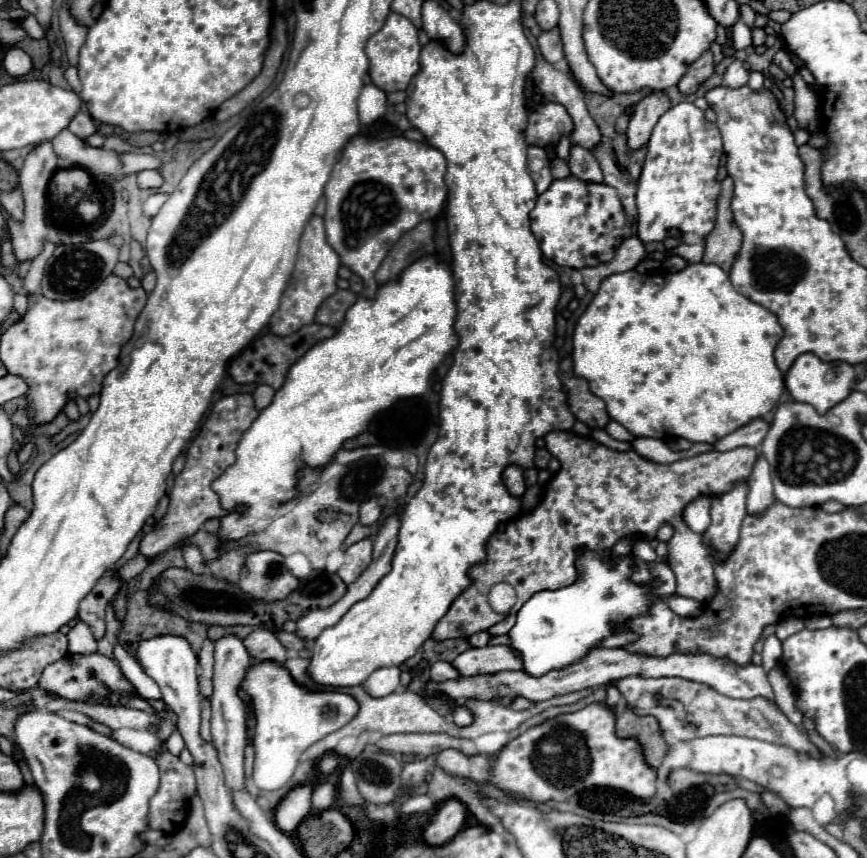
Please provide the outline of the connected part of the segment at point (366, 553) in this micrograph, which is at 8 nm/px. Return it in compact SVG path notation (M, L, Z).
M364 538L364 540L352 544L350 548L346 548L344 556L346 556L346 562L340 566L338 576L340 576L346 584L350 584L350 582L354 582L354 580L366 570L366 566L370 564L372 538Z

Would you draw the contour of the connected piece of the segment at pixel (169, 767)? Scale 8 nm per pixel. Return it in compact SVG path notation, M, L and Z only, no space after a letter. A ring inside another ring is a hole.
M168 750L158 752L156 764L160 768L160 788L158 792L150 798L150 808L148 808L148 828L160 830L166 836L174 836L182 830L188 818L188 802L196 794L196 778L194 778L194 768L180 762L178 756L170 754Z

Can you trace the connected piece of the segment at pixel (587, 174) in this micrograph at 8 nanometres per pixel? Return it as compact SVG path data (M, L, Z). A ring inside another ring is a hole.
M572 144L568 166L570 166L570 172L580 180L602 182L602 170L598 168L598 162L594 160L594 154L588 148Z

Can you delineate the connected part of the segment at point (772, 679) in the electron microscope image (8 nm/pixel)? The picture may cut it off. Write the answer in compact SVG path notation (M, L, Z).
M772 668L768 672L768 682L774 690L774 700L776 700L778 708L788 716L790 722L802 726L802 714L798 712L798 708L794 704L794 688L792 688L788 676L780 668Z

